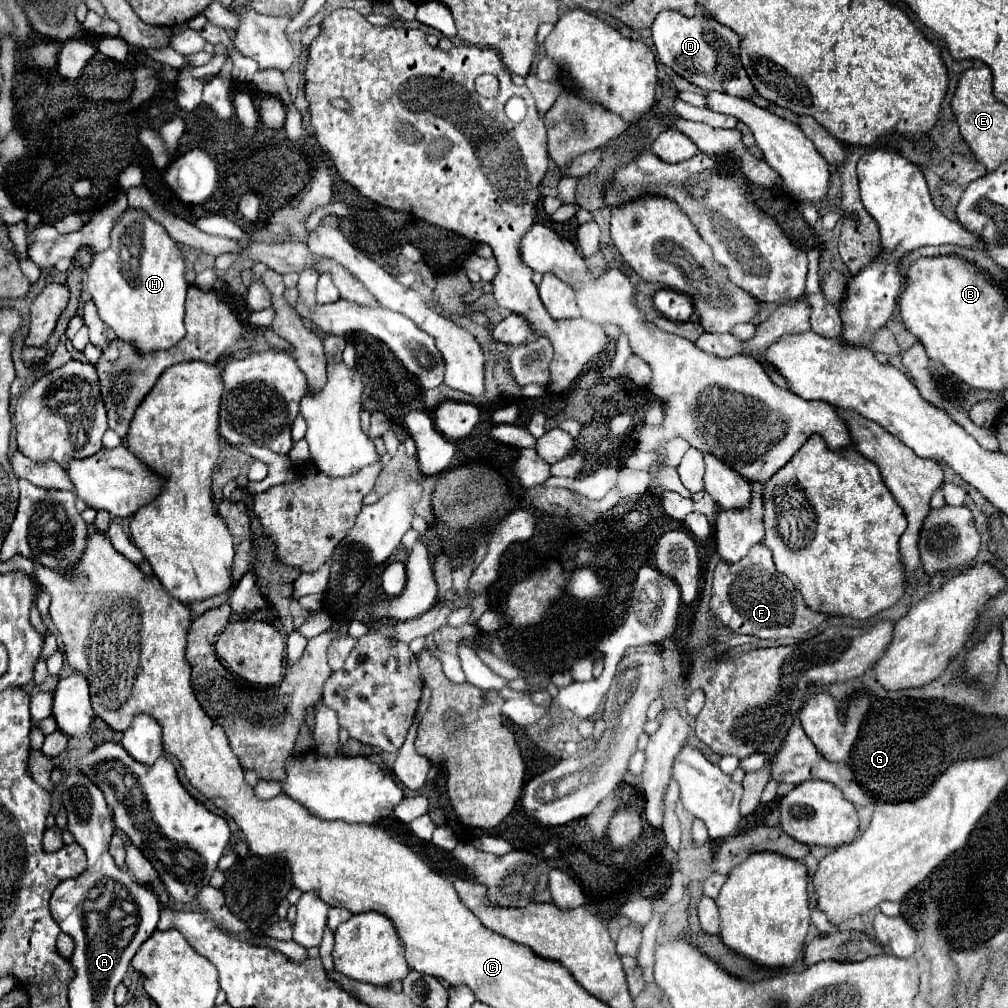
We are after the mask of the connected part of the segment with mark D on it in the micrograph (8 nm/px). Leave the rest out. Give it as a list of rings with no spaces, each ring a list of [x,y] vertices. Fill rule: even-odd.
[[[660,11],[652,23],[652,39],[660,61],[674,69],[680,77],[698,85],[702,91],[724,91],[726,95],[736,95],[740,99],[758,95],[738,59],[736,33],[712,17],[684,17],[676,11]]]

